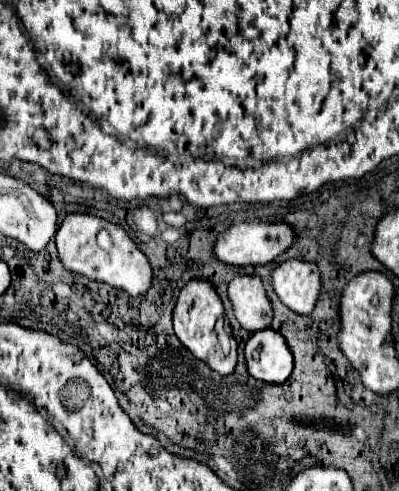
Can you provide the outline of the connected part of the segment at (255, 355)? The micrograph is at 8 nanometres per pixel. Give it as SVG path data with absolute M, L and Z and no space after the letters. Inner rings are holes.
M275 330L253 332L245 346L249 374L269 384L283 384L293 372L293 354Z

